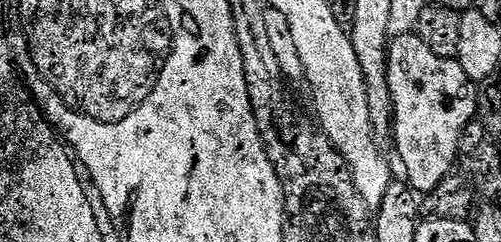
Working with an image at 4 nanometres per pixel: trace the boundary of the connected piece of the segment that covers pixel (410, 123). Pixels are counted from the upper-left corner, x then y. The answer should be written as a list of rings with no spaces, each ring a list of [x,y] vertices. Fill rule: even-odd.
[[[398,34],[389,41],[387,80],[393,104],[392,143],[398,147],[410,188],[427,194],[455,171],[462,132],[479,115],[479,85],[464,74],[457,59],[432,54],[416,34]]]

